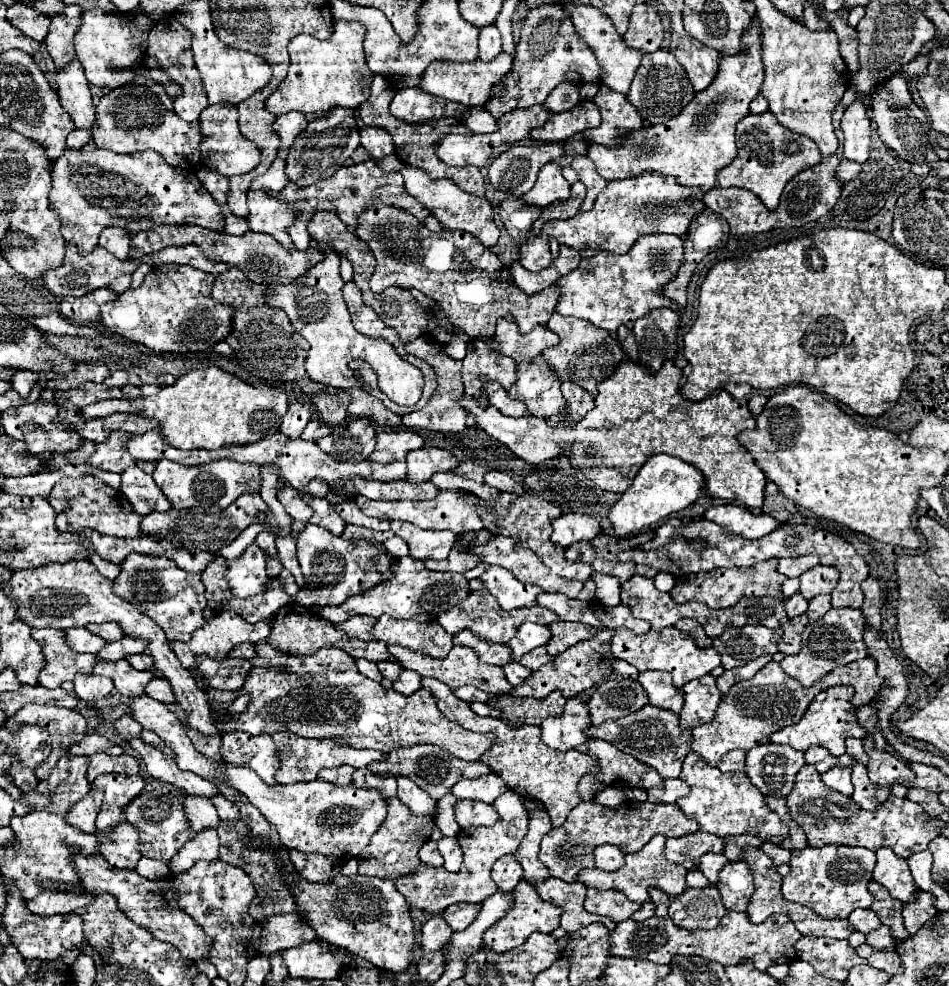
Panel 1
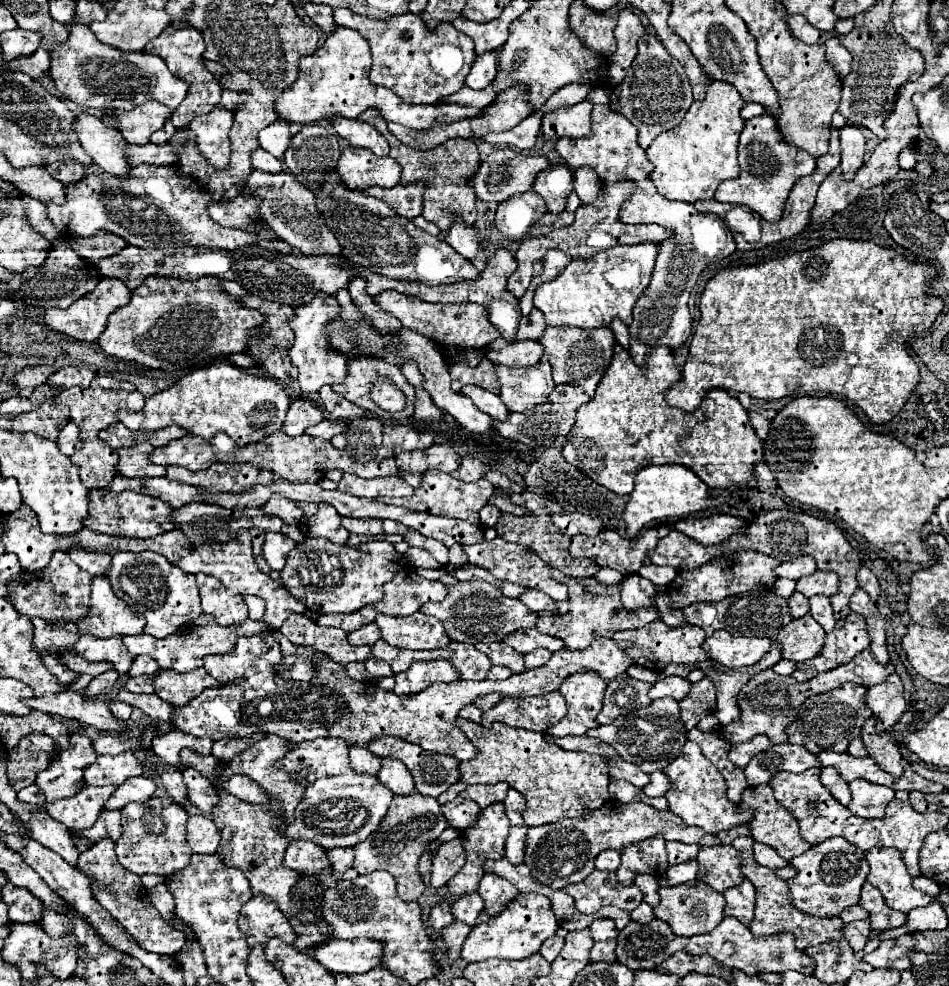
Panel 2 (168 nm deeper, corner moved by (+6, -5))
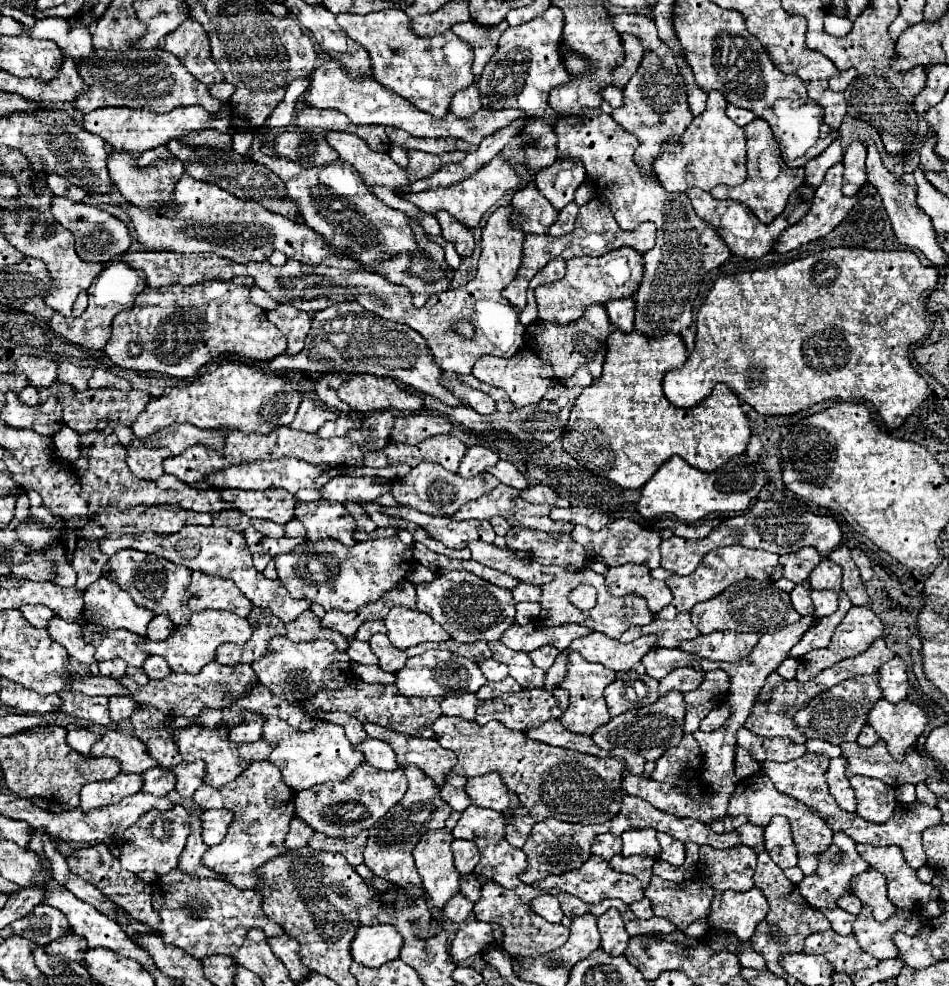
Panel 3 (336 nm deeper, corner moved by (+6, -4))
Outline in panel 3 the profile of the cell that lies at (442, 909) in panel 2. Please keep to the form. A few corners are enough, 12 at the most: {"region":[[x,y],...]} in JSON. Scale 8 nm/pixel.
{"region":[[447,827],[425,831],[413,849],[437,909],[459,891]]}

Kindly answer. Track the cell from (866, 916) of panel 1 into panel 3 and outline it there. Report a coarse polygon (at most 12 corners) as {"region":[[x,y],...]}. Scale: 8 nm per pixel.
{"region":[[843,895],[837,901],[847,913],[861,911],[861,901],[855,895]]}

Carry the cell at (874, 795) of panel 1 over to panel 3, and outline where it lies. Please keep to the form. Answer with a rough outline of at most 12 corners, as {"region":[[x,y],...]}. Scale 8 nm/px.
{"region":[[851,777],[857,815],[885,823],[897,807],[895,789]]}

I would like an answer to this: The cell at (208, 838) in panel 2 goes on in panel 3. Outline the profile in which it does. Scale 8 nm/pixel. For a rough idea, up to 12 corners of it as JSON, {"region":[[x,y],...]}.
{"region":[[229,809],[203,813],[203,841],[219,843],[233,821]]}

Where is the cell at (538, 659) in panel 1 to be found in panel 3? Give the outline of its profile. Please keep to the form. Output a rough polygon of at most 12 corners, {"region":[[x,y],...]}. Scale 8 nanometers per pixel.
{"region":[[543,645],[529,653],[543,671],[555,663],[559,649]]}

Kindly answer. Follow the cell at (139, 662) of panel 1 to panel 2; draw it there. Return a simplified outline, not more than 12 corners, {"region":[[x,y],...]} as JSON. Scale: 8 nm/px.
{"region":[[133,658],[127,676],[153,676],[159,666],[153,658]]}

